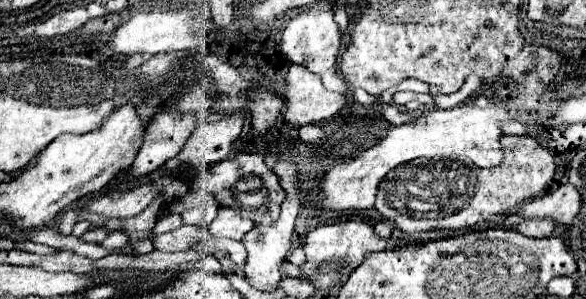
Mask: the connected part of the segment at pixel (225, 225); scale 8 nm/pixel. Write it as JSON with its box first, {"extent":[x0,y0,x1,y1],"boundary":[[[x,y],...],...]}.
{"extent":[208,207,254,241],"boundary":[[[220,207],[218,217],[214,219],[212,227],[208,227],[208,229],[214,237],[227,237],[242,241],[242,235],[246,231],[250,231],[250,227],[254,227],[252,219],[242,217],[230,207]]]}

